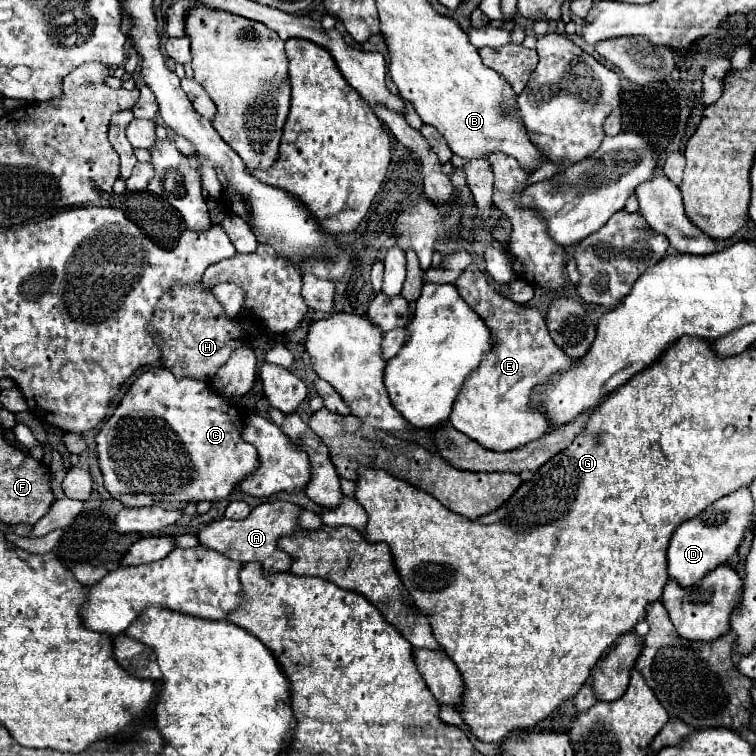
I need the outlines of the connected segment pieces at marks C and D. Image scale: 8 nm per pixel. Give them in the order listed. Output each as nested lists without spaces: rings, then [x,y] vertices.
[[[151,368],[139,374],[113,416],[95,436],[97,462],[103,472],[105,490],[129,508],[155,504],[181,508],[189,502],[215,502],[227,498],[237,488],[237,482],[259,466],[255,448],[241,438],[243,420],[245,418],[239,408],[215,394],[207,382],[175,378],[165,368]]]
[[[737,488],[735,492],[715,500],[707,506],[699,516],[685,520],[671,536],[667,548],[667,574],[679,586],[689,588],[697,580],[701,580],[709,570],[717,564],[729,562],[729,558],[737,552],[745,528],[751,528],[751,512],[753,512],[753,498],[749,488]]]

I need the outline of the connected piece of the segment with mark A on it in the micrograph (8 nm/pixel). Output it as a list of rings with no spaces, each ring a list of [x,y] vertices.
[[[275,500],[275,502],[267,502],[261,504],[257,508],[251,510],[251,514],[243,520],[229,520],[229,518],[221,518],[215,522],[209,522],[199,534],[199,544],[203,548],[211,548],[231,560],[237,560],[241,564],[245,562],[259,562],[265,574],[277,574],[277,572],[285,572],[289,570],[289,564],[293,562],[285,552],[281,552],[277,548],[277,540],[281,536],[289,536],[295,532],[297,528],[297,516],[299,516],[301,508],[291,504],[291,502],[283,502],[283,500]]]

